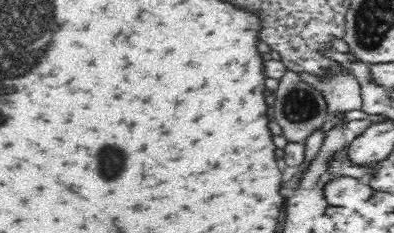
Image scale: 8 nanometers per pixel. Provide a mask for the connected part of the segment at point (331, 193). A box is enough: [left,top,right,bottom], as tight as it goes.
[323,176,374,208]

